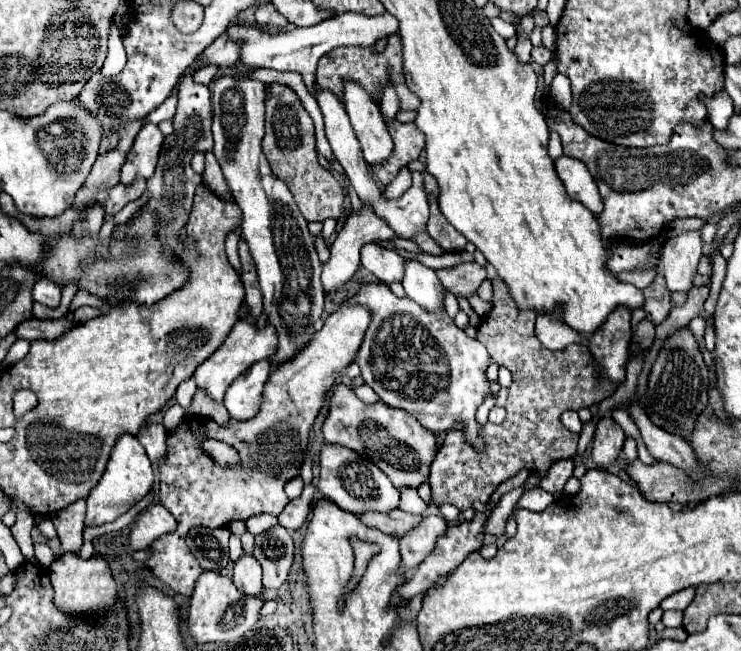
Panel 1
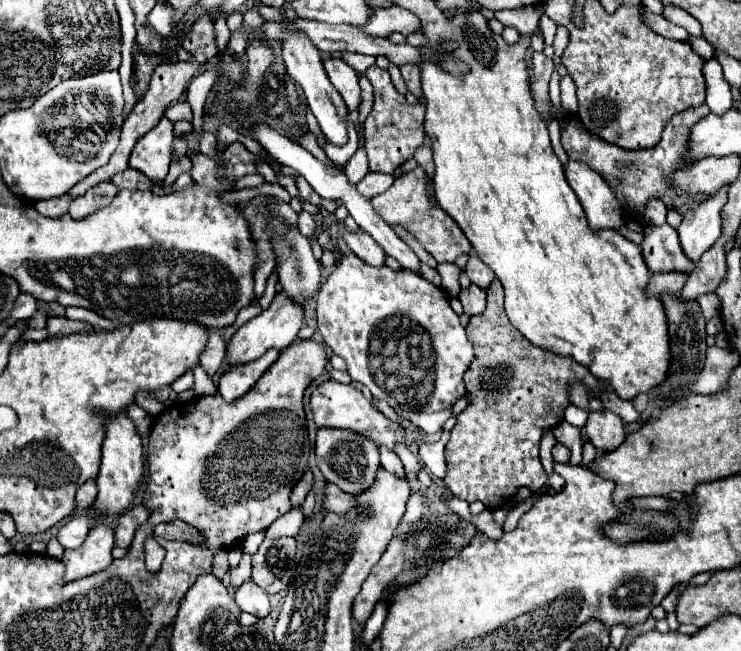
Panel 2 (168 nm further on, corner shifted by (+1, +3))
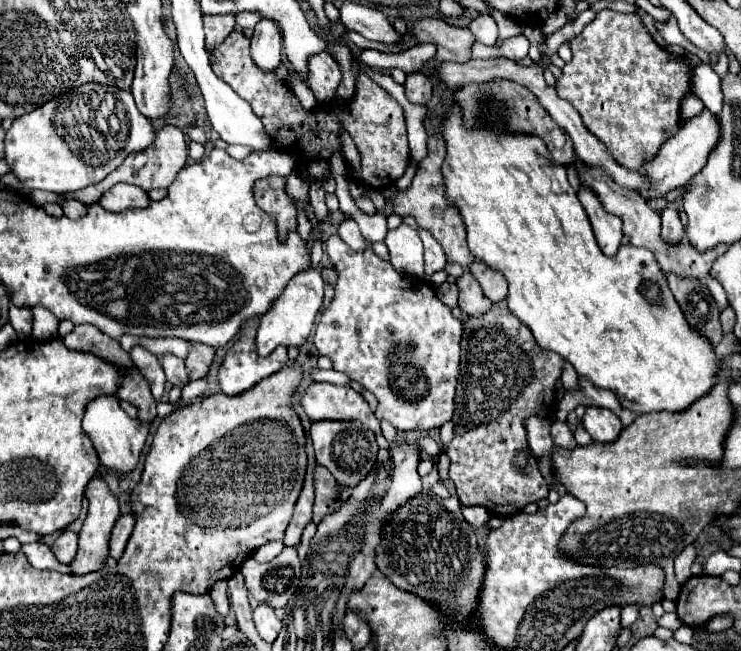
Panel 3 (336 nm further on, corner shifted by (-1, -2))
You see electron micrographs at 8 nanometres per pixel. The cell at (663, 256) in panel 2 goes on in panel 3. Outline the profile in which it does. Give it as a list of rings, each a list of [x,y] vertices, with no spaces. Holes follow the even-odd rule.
[[[665,208],[661,212],[661,238],[663,238],[663,242],[679,244],[683,240],[683,236],[685,236],[685,230],[683,230],[677,210]]]

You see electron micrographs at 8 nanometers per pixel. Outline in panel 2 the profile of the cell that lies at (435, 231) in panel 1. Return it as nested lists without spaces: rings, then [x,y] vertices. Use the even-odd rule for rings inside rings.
[[[421,145],[417,151],[415,151],[415,161],[425,167],[425,171],[429,173],[429,179],[433,175],[433,157],[431,157],[431,149],[427,145]]]

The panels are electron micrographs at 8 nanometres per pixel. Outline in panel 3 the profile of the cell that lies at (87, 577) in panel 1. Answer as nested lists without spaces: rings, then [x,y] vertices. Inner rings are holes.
[[[93,478],[89,482],[85,496],[89,498],[89,512],[87,512],[87,518],[85,518],[83,528],[79,532],[79,552],[77,552],[75,560],[69,564],[73,574],[89,574],[89,572],[95,572],[95,570],[99,570],[107,564],[109,536],[111,536],[113,524],[119,516],[119,504],[117,504],[115,496],[109,492],[109,488],[105,486],[105,482],[101,478]]]

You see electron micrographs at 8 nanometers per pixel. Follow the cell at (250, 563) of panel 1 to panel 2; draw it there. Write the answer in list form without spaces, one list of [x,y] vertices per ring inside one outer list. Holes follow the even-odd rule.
[[[247,581],[239,587],[239,591],[235,591],[235,601],[239,605],[241,611],[251,613],[259,619],[267,617],[271,613],[271,603],[269,603],[269,595],[257,587],[253,581]]]

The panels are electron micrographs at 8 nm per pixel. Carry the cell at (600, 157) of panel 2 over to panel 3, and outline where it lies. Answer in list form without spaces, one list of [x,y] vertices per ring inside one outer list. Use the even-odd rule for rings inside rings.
[[[691,94],[687,100],[683,100],[683,108],[681,108],[683,124],[685,124],[687,120],[691,120],[693,116],[699,116],[703,110],[705,110],[705,104],[703,104],[695,94]]]

